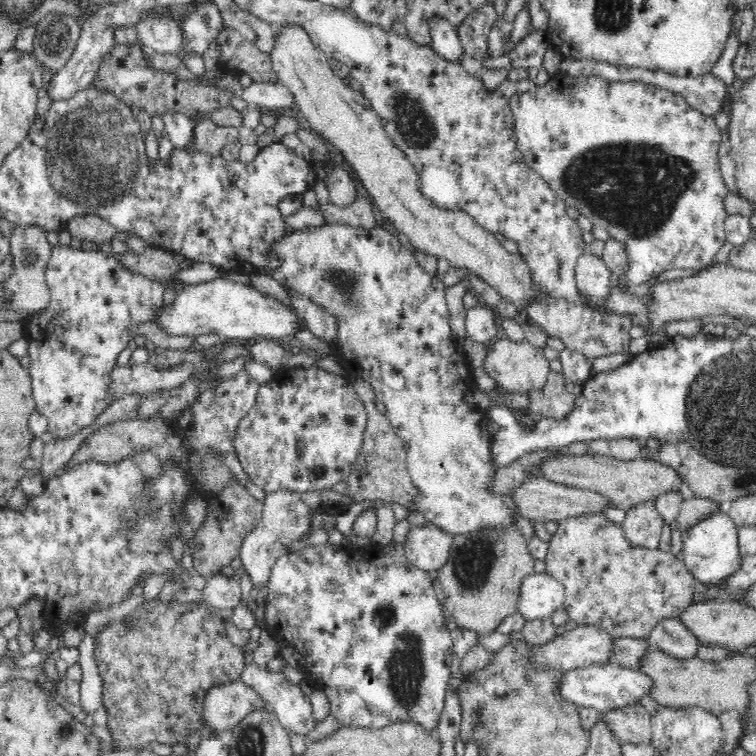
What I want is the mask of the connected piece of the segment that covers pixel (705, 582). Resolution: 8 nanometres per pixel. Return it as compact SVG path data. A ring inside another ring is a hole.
M727 511L716 512L705 521L698 521L694 526L681 532L683 548L682 560L688 572L698 580L701 586L709 590L724 590L726 582L740 570L742 553L738 546L737 527Z

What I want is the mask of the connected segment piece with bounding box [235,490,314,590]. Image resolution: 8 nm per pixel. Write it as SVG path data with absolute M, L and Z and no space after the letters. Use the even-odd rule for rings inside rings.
M285 490L266 493L261 520L243 536L235 563L237 566L242 566L244 572L250 576L253 590L267 586L276 560L290 554L290 546L294 542L303 544L314 532L312 528L314 525L312 525L311 508L300 499L300 494L290 494Z

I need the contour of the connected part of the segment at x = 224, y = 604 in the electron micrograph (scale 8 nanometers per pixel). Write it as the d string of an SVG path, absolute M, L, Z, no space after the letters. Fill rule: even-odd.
M218 572L206 578L203 588L204 598L214 611L231 610L240 603L241 591L237 577Z

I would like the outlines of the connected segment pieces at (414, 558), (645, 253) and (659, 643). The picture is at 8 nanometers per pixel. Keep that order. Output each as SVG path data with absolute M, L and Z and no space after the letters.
M436 526L410 528L406 534L404 548L412 564L422 570L438 570L449 557L453 537Z
M561 72L556 76L551 76L544 86L535 85L526 92L513 94L509 100L509 109L516 149L522 156L524 165L536 172L566 207L576 209L578 216L587 217L593 225L608 231L610 237L616 237L624 242L629 262L629 269L624 274L625 282L640 285L648 283L651 278L657 277L664 270L676 270L676 268L694 270L694 268L707 267L714 260L714 256L720 252L720 248L724 246L725 227L730 216L724 202L730 195L730 188L726 186L719 166L720 130L715 125L713 117L708 117L700 109L690 106L682 94L642 81L610 81L596 75L571 76L569 73Z
M660 617L650 631L651 645L678 659L697 656L699 639L680 617Z

